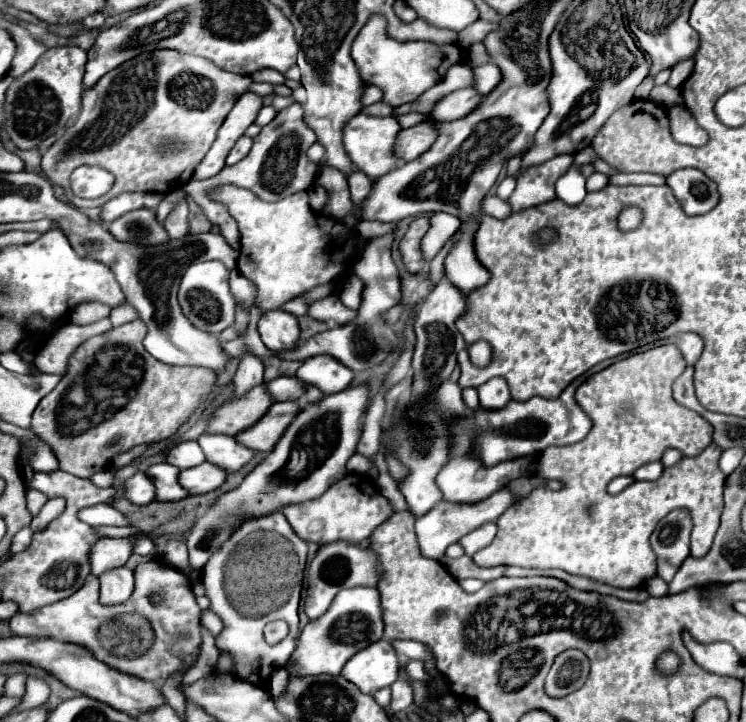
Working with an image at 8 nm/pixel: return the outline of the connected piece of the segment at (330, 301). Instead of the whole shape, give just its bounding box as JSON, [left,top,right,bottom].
[308,294,356,324]

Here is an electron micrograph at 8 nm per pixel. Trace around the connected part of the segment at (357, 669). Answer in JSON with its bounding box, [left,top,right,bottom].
[342,640,400,694]

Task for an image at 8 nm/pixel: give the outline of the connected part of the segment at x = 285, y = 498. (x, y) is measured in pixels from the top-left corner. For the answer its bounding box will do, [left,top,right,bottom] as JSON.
[186,386,368,570]

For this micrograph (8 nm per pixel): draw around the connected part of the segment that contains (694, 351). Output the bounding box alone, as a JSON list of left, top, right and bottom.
[666,332,704,366]

